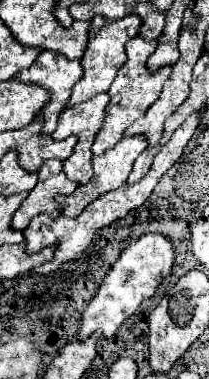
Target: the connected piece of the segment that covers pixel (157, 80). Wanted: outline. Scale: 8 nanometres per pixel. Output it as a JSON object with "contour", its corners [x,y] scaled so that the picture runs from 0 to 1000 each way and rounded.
{"contour":[[[622,103],[603,113],[603,166],[574,177],[536,230],[526,230],[526,277],[507,282],[507,309],[488,319],[488,340],[469,346],[459,367],[450,367],[450,383],[440,383],[440,404],[450,409],[478,409],[498,398],[517,398],[526,388],[545,388],[574,367],[584,367],[584,351],[603,335],[622,335],[651,314],[689,309],[699,288],[766,256],[766,240],[775,240],[775,224],[794,219],[794,208],[813,203],[813,177],[785,177],[746,193],[718,193],[699,182],[699,156],[737,140],[756,108],[689,108],[689,103]]]}

